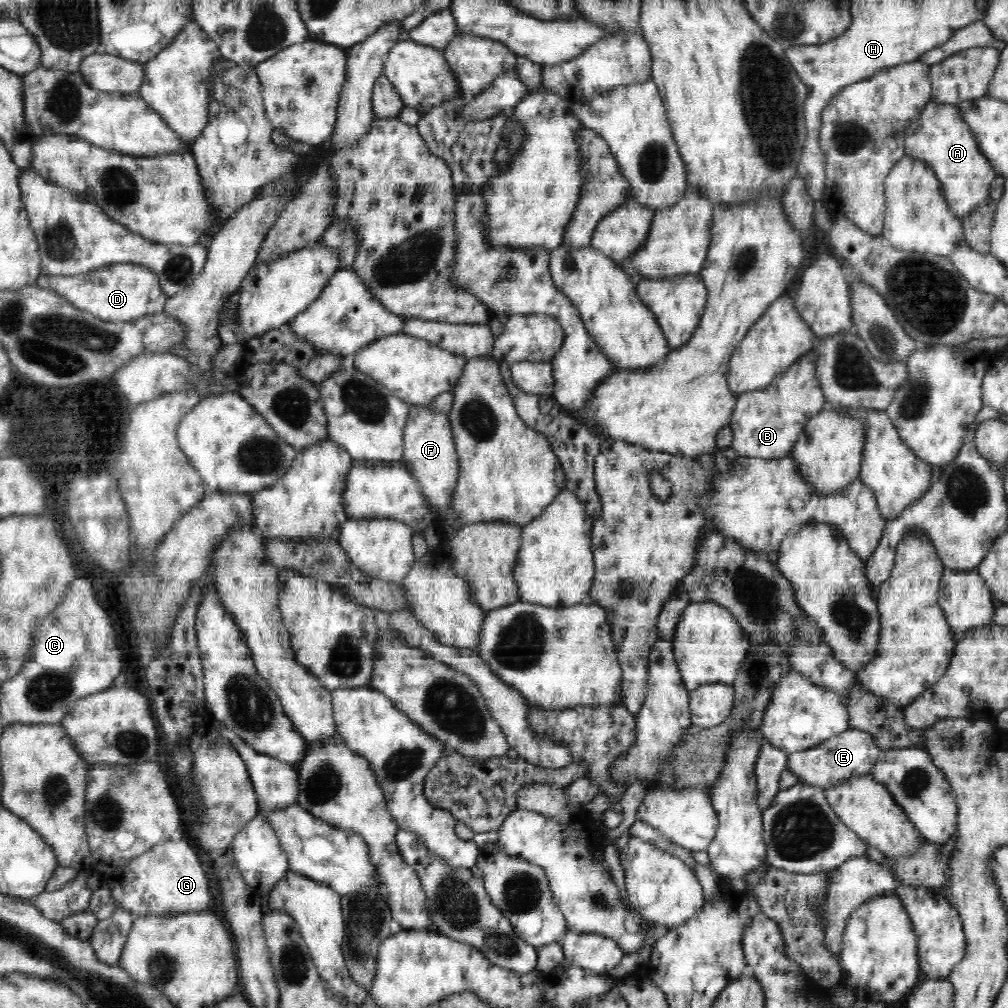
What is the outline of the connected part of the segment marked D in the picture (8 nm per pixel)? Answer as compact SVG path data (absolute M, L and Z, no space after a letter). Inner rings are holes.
M119 263L94 272L76 276L50 276L41 274L37 286L54 291L62 299L81 311L89 312L105 321L123 323L148 315L162 313L168 297L161 290L158 275L144 265Z

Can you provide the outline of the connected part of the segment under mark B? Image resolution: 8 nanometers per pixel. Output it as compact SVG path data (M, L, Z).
M812 350L777 376L768 388L738 396L729 426L733 432L731 447L740 456L760 459L789 456L806 422L827 407L824 391L816 378L816 360L817 355Z

